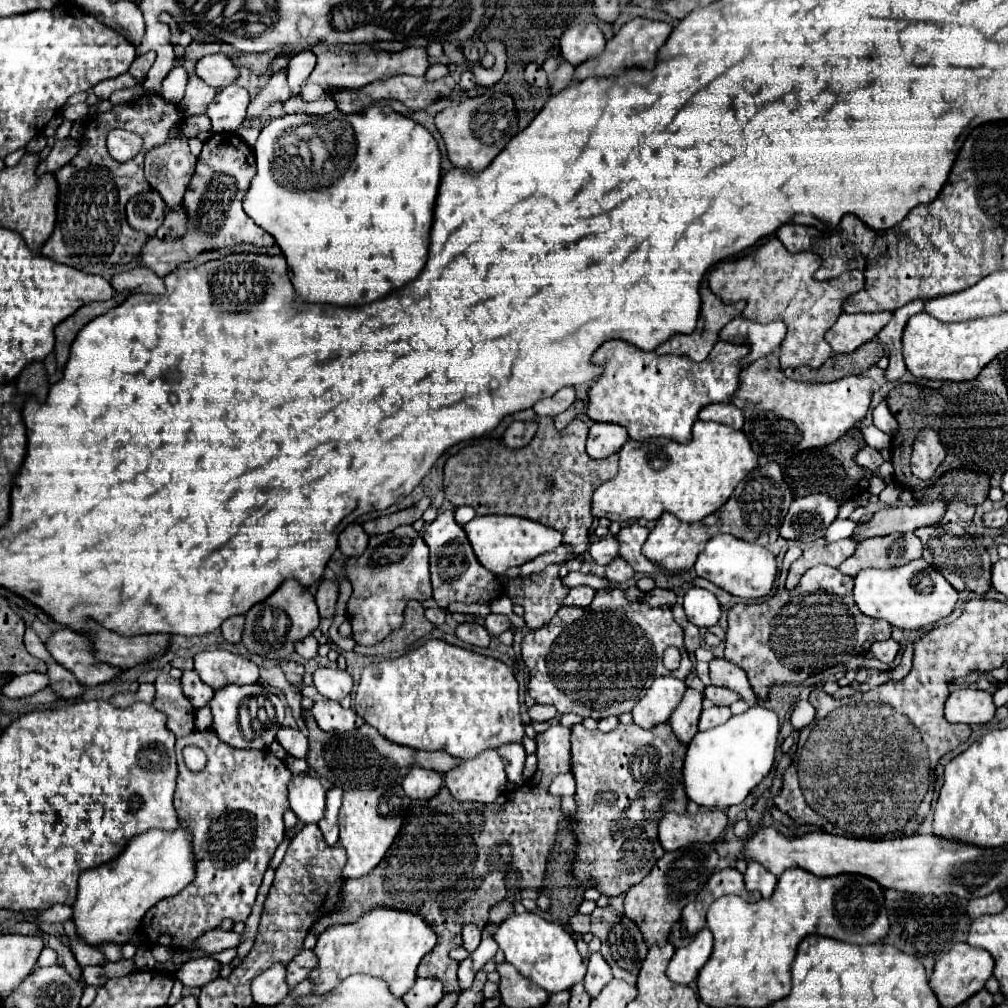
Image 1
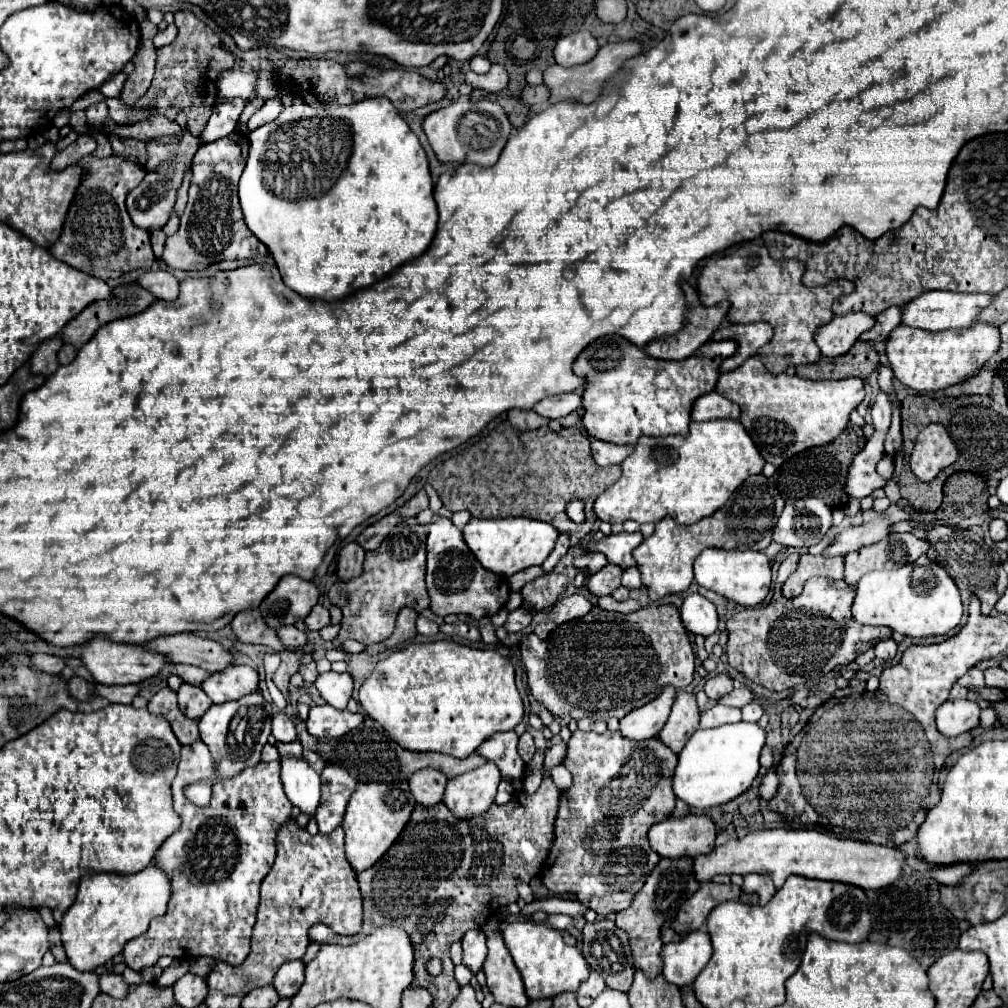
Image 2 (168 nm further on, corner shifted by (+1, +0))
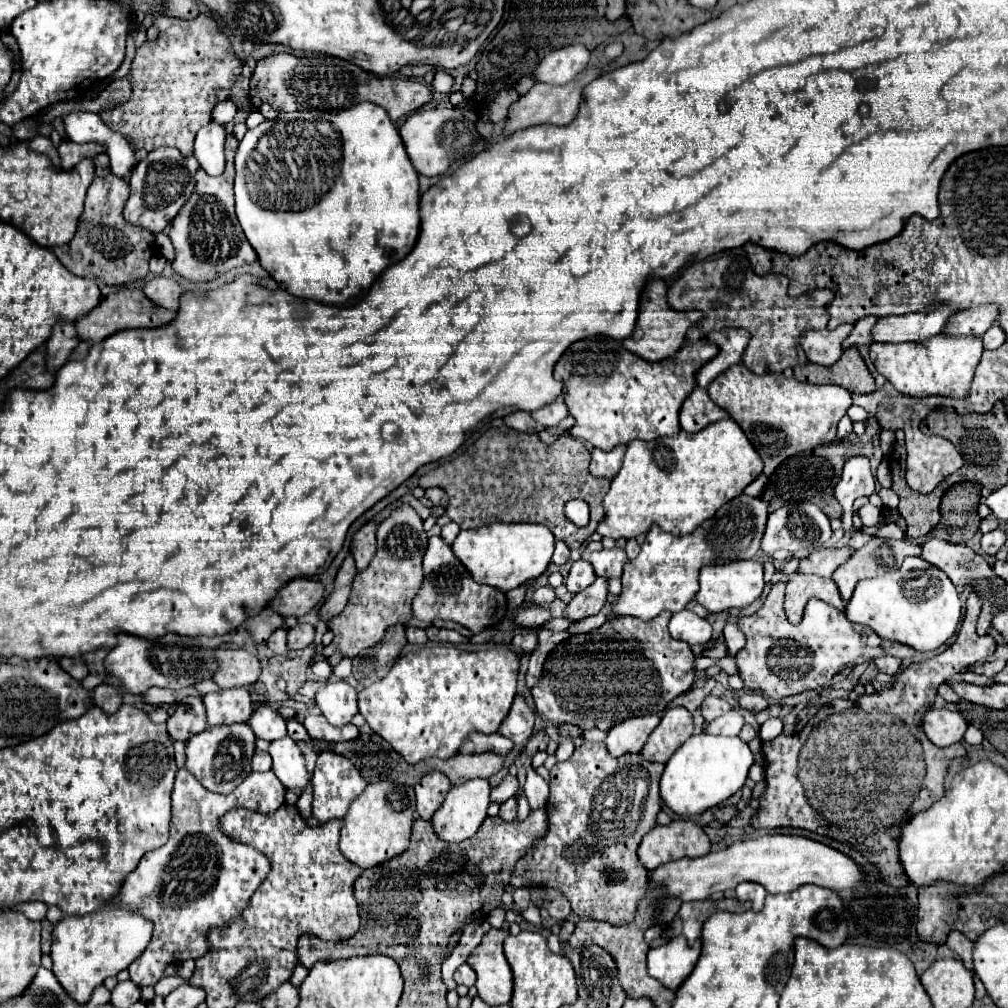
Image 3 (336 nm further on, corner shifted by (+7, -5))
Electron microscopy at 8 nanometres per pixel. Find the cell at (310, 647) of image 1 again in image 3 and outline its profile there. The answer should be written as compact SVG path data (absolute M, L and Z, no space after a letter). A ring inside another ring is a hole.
M277 629L269 639L267 639L267 647L273 651L273 653L287 653L287 643L285 643L285 637L287 637L287 631L285 629Z

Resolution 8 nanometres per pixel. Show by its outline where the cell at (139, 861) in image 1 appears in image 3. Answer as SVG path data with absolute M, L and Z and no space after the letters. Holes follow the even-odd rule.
M107 903L99 911L83 917L67 915L53 929L53 973L75 1003L87 1003L91 991L103 985L107 977L115 977L119 971L127 969L145 951L149 941L151 921L143 919L129 907Z

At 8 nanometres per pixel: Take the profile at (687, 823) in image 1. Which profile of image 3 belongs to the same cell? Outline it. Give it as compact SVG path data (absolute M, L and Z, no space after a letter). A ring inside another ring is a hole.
M671 821L669 825L657 825L653 827L641 841L639 845L639 851L637 851L637 857L639 861L651 871L663 863L669 863L669 861L675 861L675 859L683 859L683 857L703 857L707 855L711 849L711 843L709 843L709 837L705 835L705 831L695 825L693 821Z

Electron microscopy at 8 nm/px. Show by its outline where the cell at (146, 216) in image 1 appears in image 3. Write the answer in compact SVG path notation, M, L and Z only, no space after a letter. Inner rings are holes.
M159 147L151 151L143 161L137 163L137 167L131 173L131 195L125 205L125 219L131 225L139 225L143 229L149 229L153 233L163 231L173 217L179 213L183 203L191 197L195 189L195 171L199 169L197 159L181 155L179 149L173 147Z

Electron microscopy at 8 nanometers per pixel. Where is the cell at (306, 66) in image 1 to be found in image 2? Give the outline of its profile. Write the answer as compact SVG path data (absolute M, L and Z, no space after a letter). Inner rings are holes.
M295 92L291 106L287 106L273 122L251 132L247 166L239 180L239 202L241 202L243 216L245 216L245 224L269 248L285 286L293 288L303 298L319 298L325 302L347 298L355 290L363 290L363 288L377 284L379 280L389 276L399 266L413 262L415 258L425 254L425 250L429 248L435 236L435 228L437 228L437 206L433 200L433 180L429 172L429 158L419 138L413 134L409 124L399 116L395 106L387 98L365 98L349 106L315 110L309 104L305 104L303 98L299 98L299 94Z

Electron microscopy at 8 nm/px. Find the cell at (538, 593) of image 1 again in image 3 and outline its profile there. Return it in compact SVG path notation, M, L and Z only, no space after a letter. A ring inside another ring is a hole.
M499 427L489 429L483 433L463 455L457 459L439 465L437 469L429 471L419 479L419 485L423 489L429 487L441 487L449 495L449 507L445 513L451 517L451 521L459 523L461 529L475 529L491 523L541 523L551 529L555 539L561 539L569 545L569 549L579 549L597 529L601 523L605 511L603 511L603 497L609 491L607 479L595 479L589 471L589 451L585 445L571 437L569 433L563 433L555 445L545 445L535 433L519 433L511 427ZM571 499L583 499L591 507L591 519L585 527L573 525L565 515L565 503Z

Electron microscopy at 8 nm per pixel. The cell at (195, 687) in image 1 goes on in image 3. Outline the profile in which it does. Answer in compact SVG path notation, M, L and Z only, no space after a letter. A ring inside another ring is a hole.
M187 697L177 705L175 715L167 721L167 731L175 741L187 741L191 735L205 731L205 705L201 697Z

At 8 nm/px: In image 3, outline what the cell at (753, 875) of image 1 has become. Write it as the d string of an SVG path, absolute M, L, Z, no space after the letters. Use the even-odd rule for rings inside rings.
M741 883L737 885L737 899L739 901L751 901L753 903L753 911L759 911L763 907L765 901L765 889L757 883Z

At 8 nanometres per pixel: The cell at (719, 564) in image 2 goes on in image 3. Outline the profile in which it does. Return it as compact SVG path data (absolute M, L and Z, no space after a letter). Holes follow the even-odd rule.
M733 561L727 565L709 565L699 573L701 589L697 593L697 603L703 605L709 613L721 613L727 609L741 609L751 605L763 593L763 563L759 561Z

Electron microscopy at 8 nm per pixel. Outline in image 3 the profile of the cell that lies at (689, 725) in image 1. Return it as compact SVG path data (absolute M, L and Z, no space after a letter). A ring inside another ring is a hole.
M669 707L663 713L661 723L649 735L641 753L645 759L657 761L657 763L667 763L669 757L691 735L693 735L693 719L691 719L689 711L683 707Z

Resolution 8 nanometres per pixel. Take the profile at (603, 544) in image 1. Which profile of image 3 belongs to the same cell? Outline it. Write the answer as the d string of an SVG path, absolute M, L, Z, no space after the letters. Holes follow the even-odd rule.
M579 559L579 561L573 563L573 567L571 567L571 571L569 571L569 577L567 577L567 583L565 583L565 585L567 585L567 591L575 595L575 593L587 589L593 581L595 581L595 573L593 573L591 563Z

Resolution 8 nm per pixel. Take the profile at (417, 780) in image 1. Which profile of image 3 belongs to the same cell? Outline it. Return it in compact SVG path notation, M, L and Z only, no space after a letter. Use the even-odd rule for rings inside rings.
M439 771L427 773L415 785L417 813L419 813L419 817L429 821L433 817L433 813L443 805L443 799L445 799L445 795L447 795L449 789L451 789L451 781L447 779L447 775L439 773Z

